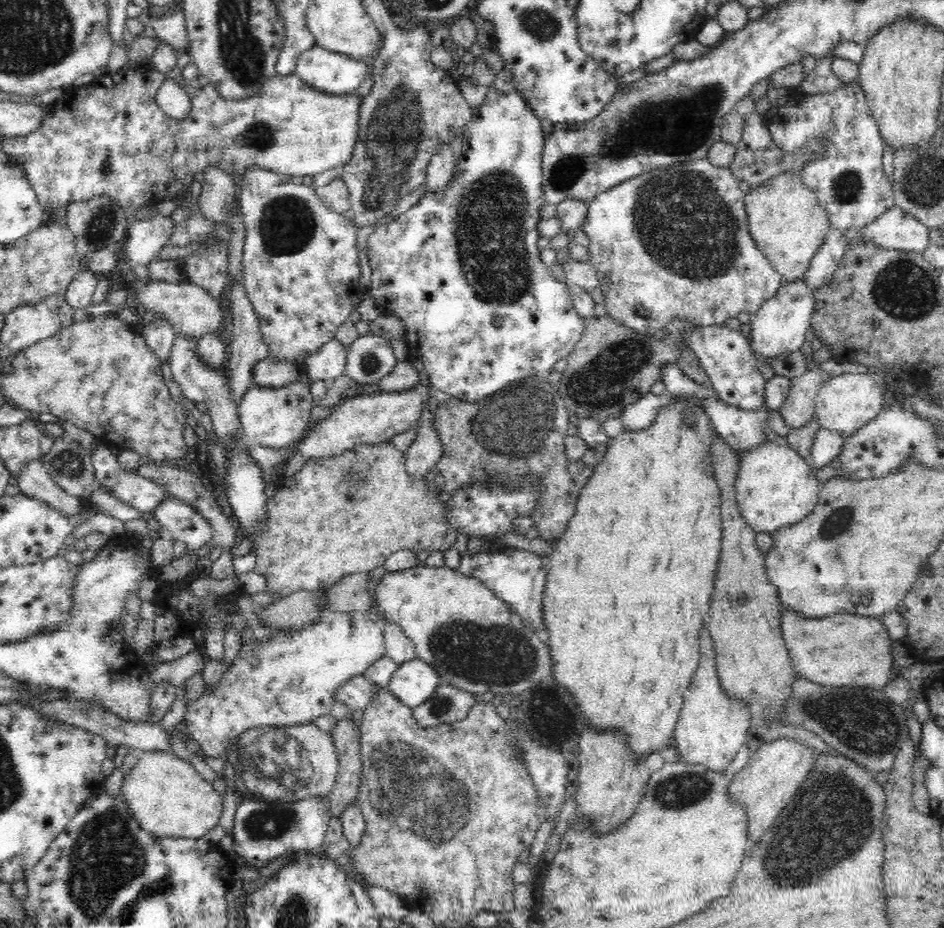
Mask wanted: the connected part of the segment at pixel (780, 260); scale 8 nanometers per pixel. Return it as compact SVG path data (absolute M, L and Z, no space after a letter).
M787 171L751 188L745 206L752 239L786 282L803 278L830 230L829 216L799 174Z

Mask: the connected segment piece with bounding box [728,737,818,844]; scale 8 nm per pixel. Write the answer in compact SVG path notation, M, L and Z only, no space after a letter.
M779 738L764 743L755 751L750 751L749 762L732 776L728 787L729 797L736 803L745 806L748 819L748 836L751 844L757 843L766 831L770 830L774 821L780 816L782 808L802 788L808 780L815 756L818 752L802 745L794 739Z

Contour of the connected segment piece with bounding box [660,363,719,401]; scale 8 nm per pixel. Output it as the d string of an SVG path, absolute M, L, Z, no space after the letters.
M677 363L665 364L660 370L662 382L665 384L668 397L694 397L707 401L708 399L719 399L713 388L706 388L680 370Z

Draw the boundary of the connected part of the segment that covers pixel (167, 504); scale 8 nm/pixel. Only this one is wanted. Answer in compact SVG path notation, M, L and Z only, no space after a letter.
M166 497L152 511L164 534L174 541L187 544L189 551L197 552L213 538L210 523L189 504L176 497Z

